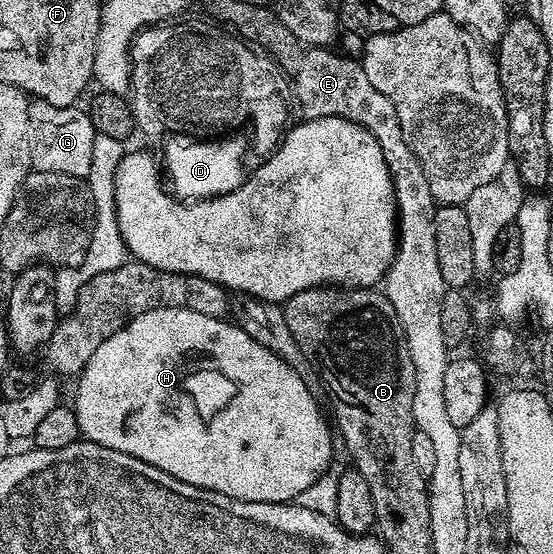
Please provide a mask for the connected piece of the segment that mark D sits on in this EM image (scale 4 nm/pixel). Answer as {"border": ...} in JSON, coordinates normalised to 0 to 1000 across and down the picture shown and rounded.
{"border":[[[344,242],[307,244],[302,265],[295,271],[295,285],[302,291],[298,314],[309,319],[307,341],[315,345],[325,359],[360,361],[369,357],[380,361],[396,357],[403,350],[421,347],[438,332],[443,319],[439,307],[439,256],[432,245],[403,245],[398,256],[389,253],[369,253],[360,245]]]}

